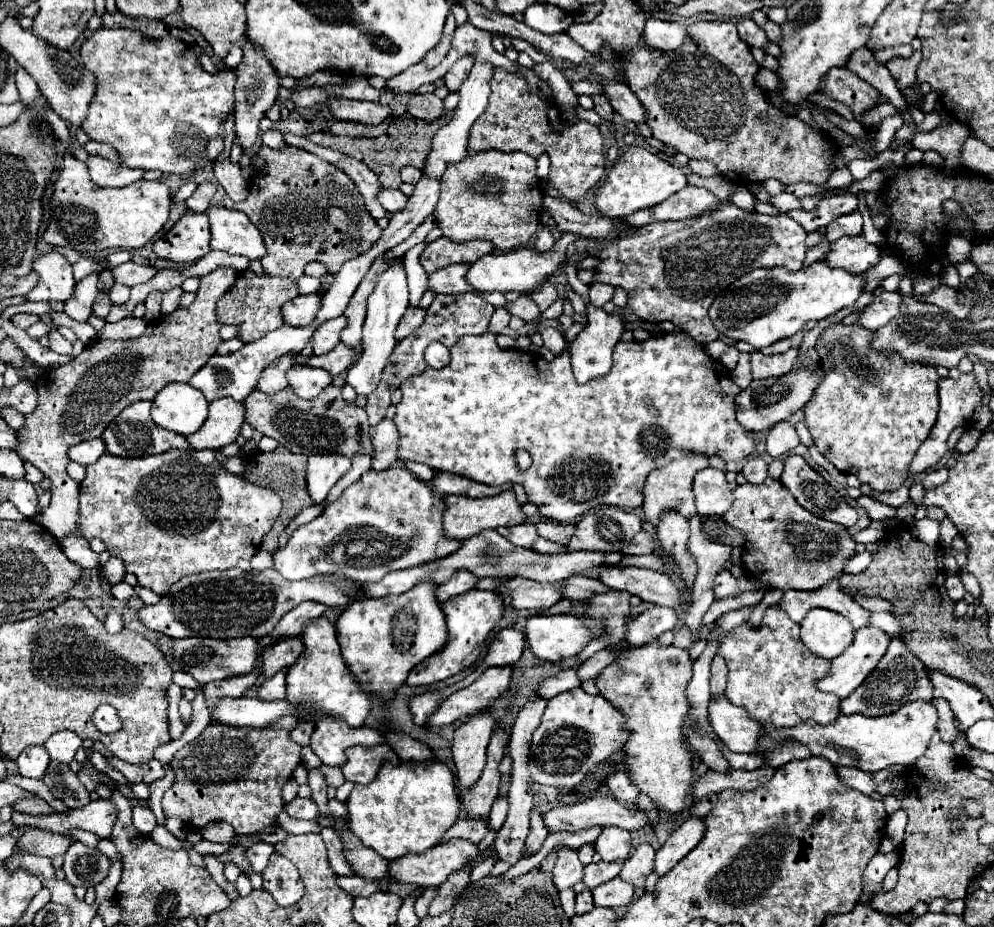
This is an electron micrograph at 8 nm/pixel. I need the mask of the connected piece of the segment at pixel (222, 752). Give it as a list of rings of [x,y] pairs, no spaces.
[[[281,716],[275,724],[265,728],[231,728],[209,724],[201,736],[183,746],[171,762],[175,770],[175,782],[163,796],[165,816],[181,816],[189,828],[203,828],[211,822],[223,820],[229,822],[237,834],[255,834],[275,824],[277,814],[283,810],[281,788],[301,764],[301,746],[289,736],[297,724],[297,716]]]

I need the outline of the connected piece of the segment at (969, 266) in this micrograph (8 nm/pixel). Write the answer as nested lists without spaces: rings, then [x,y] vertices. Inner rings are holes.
[[[971,261],[955,264],[955,267],[959,273],[959,276],[960,276],[960,285],[958,287],[958,290],[963,291],[965,288],[964,287],[965,286],[965,280],[968,280],[968,278],[971,278],[971,277],[977,275],[978,268]]]

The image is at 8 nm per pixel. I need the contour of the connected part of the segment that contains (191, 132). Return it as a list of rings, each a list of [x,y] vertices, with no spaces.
[[[99,28],[81,44],[87,70],[97,74],[97,98],[83,130],[91,140],[111,144],[129,168],[187,174],[223,152],[221,126],[233,110],[235,72],[205,72],[193,48],[175,36],[151,40],[123,28]]]

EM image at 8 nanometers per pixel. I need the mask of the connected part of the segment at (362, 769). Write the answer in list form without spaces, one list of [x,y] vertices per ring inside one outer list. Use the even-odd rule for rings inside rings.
[[[377,744],[373,748],[353,746],[347,750],[347,762],[341,766],[345,780],[355,784],[369,784],[375,780],[379,768],[385,762],[399,764],[401,760],[387,744]]]

